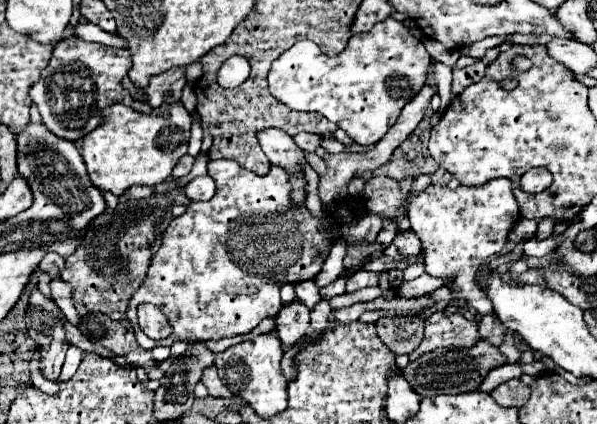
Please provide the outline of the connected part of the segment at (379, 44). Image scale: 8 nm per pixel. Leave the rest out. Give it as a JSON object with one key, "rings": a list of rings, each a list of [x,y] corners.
{"rings":[[[388,17],[386,21],[376,23],[370,31],[352,35],[346,49],[336,55],[328,57],[320,51],[320,47],[308,39],[294,43],[288,51],[284,51],[274,63],[268,73],[268,85],[270,93],[284,105],[296,111],[318,111],[328,121],[336,123],[340,129],[344,129],[356,143],[360,145],[374,145],[378,143],[386,131],[396,123],[402,107],[418,95],[418,91],[426,83],[430,67],[430,55],[424,49],[422,41],[418,37],[412,37],[402,21]]]}

